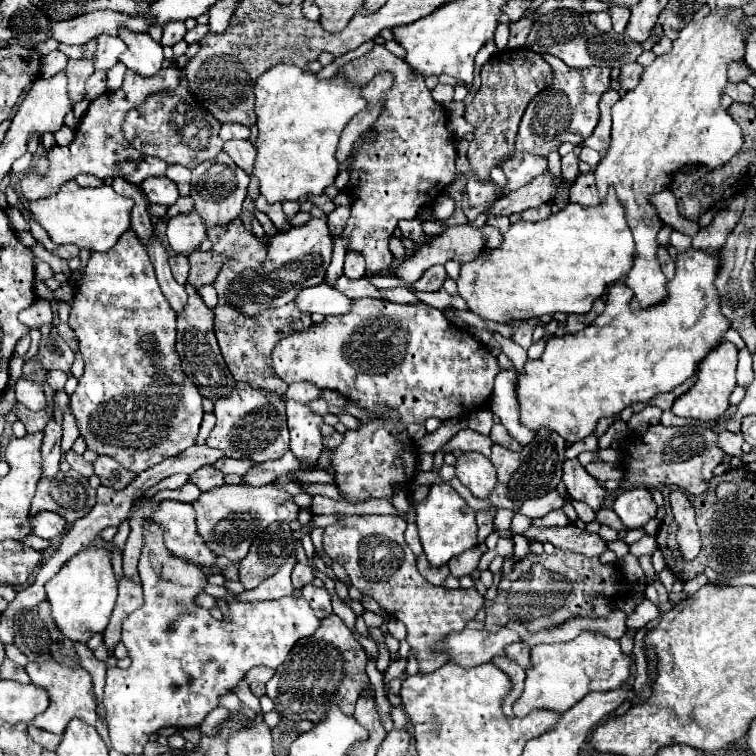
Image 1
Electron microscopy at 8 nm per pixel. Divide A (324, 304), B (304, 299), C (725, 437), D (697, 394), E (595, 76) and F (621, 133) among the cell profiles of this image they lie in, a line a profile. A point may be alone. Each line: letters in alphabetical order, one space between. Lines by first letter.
A B
C
D
E
F

